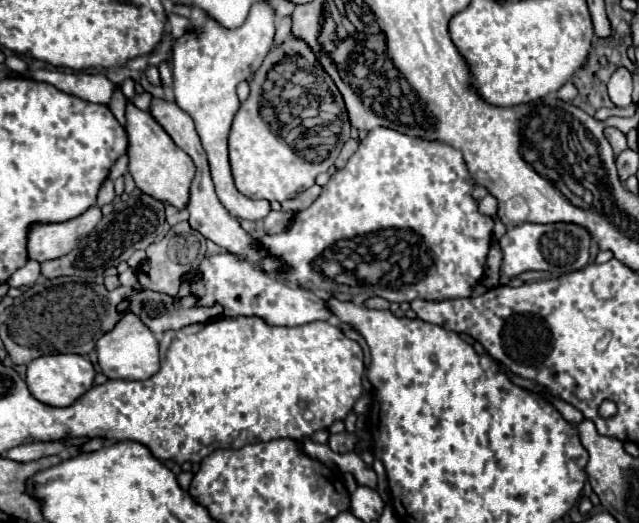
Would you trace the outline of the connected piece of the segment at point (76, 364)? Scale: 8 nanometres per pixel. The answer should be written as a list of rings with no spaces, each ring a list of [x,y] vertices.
[[[51,354],[51,356],[41,356],[33,362],[27,364],[27,386],[31,394],[49,406],[55,408],[65,408],[77,402],[87,390],[91,390],[95,382],[95,368],[87,356],[79,354]]]

